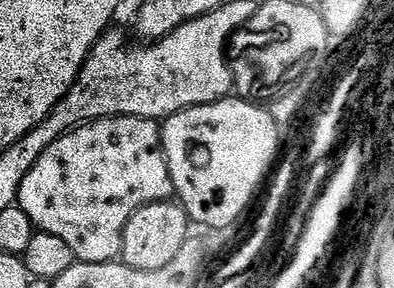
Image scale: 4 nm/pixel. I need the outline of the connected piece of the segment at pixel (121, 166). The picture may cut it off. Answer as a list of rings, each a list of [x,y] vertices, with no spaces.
[[[107,116],[104,120],[90,120],[86,124],[73,128],[71,132],[64,136],[60,136],[49,148],[43,149],[39,154],[40,157],[36,156],[32,160],[34,170],[30,170],[30,174],[26,174],[26,178],[22,181],[18,207],[28,215],[33,229],[46,234],[55,234],[57,238],[62,238],[62,242],[66,242],[66,246],[70,246],[70,250],[76,256],[77,261],[82,264],[111,264],[119,261],[122,234],[126,222],[130,222],[130,218],[142,206],[162,202],[163,200],[171,200],[174,196],[174,182],[170,178],[170,170],[164,157],[162,128],[154,120],[134,118],[133,116]]]

